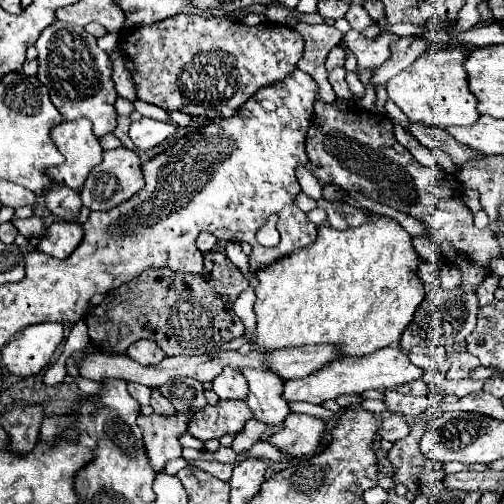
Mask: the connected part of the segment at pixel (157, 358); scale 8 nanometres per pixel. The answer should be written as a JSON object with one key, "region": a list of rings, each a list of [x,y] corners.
{"region":[[[139,340],[139,342],[135,342],[127,350],[127,356],[133,358],[135,362],[141,362],[141,364],[159,364],[165,358],[165,354],[157,346],[157,342],[151,342],[151,340]]]}

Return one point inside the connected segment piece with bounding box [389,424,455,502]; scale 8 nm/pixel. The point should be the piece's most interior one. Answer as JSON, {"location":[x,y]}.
{"location":[417,472]}

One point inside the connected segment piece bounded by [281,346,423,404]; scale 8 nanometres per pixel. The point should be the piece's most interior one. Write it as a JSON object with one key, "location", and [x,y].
{"location":[388,368]}

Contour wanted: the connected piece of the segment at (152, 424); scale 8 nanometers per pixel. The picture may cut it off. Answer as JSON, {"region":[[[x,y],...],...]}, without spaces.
{"region":[[[177,412],[175,416],[139,416],[137,424],[143,430],[143,442],[147,458],[155,472],[161,472],[169,460],[181,458],[179,434],[187,432],[187,422],[191,414]]]}

